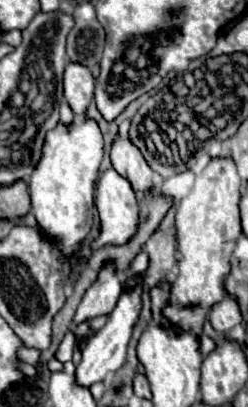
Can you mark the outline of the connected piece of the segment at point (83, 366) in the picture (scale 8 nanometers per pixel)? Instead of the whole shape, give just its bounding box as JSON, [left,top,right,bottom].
[77,285,141,387]

